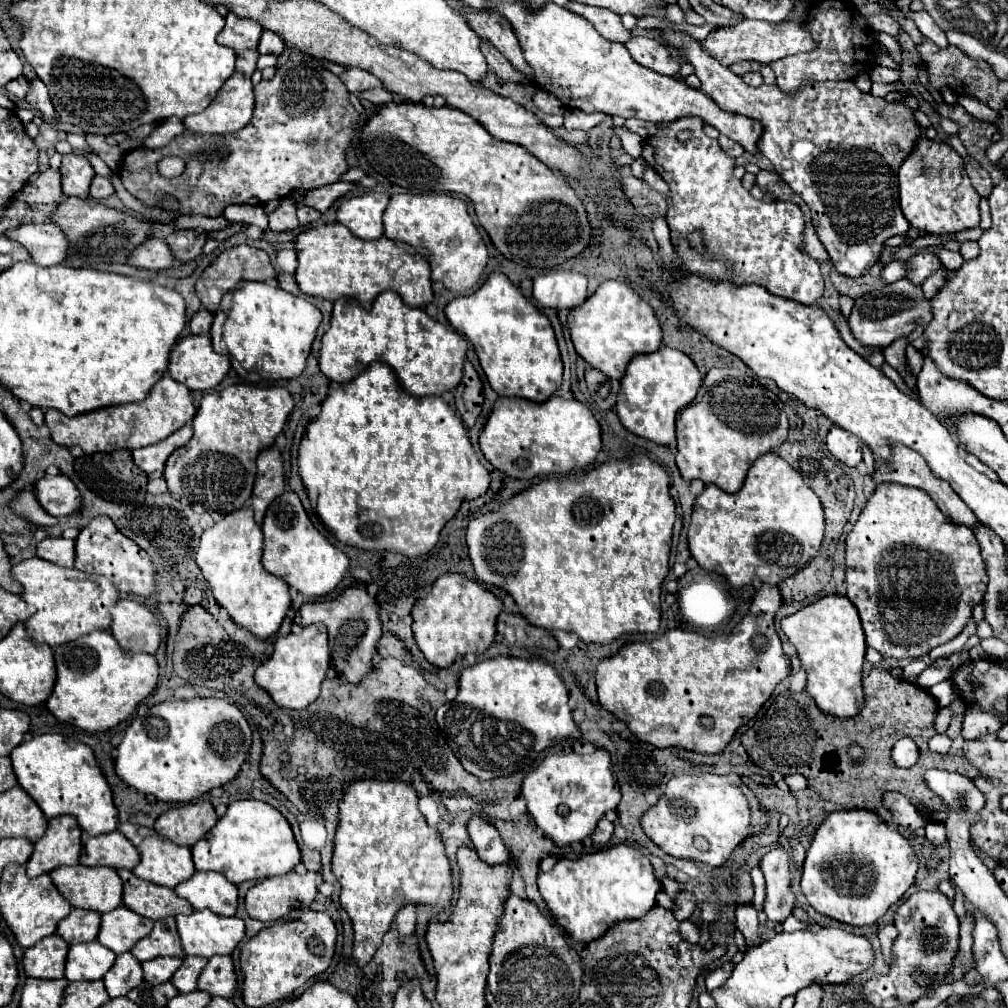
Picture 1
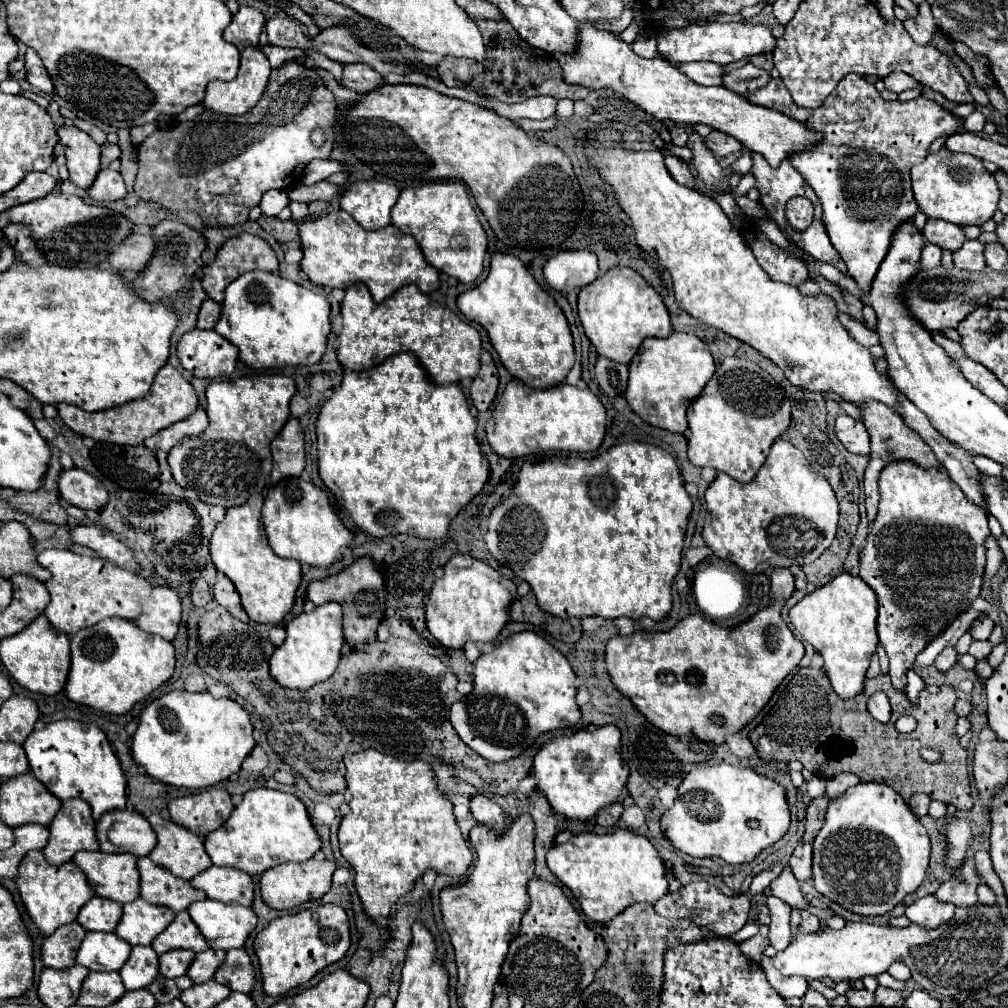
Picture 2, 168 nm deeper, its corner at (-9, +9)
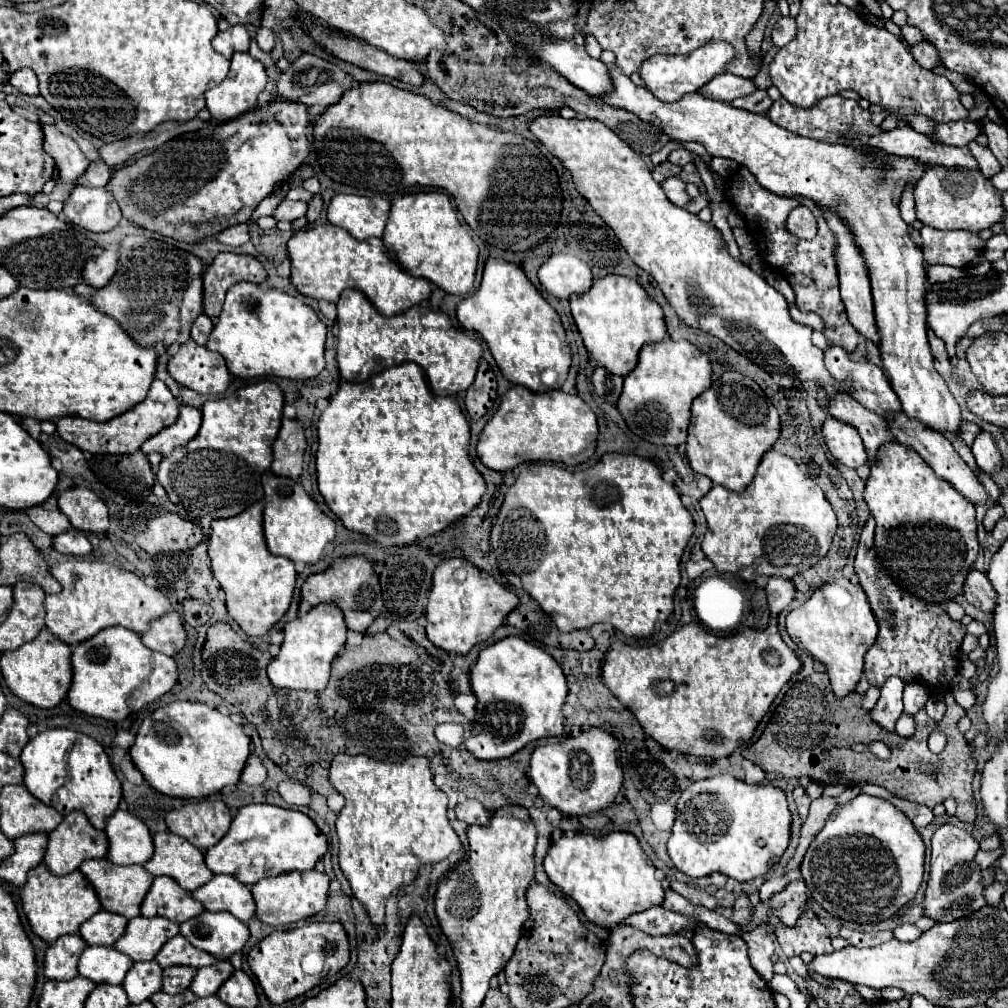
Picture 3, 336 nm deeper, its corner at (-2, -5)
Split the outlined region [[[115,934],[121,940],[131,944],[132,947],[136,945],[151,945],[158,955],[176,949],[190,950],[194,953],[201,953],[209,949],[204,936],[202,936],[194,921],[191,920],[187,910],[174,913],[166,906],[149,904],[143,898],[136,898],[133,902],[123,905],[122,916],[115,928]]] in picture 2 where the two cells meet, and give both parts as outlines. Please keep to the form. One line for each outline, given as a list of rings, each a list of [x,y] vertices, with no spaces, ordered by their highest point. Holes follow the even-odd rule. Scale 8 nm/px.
[[[143,898],[123,905],[123,912],[115,928],[115,934],[132,947],[148,946],[175,918],[175,913],[166,906],[149,904]]]
[[[187,910],[175,913],[174,920],[154,938],[151,947],[158,955],[176,949],[190,950],[194,953],[209,949],[204,936],[191,920]]]

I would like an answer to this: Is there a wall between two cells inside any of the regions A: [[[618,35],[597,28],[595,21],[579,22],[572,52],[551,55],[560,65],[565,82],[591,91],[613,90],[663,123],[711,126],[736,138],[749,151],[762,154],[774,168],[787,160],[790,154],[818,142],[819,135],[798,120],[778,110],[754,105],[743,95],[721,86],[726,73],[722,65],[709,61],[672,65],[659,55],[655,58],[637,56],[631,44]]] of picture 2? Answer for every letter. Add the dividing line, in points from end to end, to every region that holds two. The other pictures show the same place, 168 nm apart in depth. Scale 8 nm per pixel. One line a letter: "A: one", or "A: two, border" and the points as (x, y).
A: two, border (675, 65), (679, 71), (685, 73), (693, 81), (704, 85), (720, 85)

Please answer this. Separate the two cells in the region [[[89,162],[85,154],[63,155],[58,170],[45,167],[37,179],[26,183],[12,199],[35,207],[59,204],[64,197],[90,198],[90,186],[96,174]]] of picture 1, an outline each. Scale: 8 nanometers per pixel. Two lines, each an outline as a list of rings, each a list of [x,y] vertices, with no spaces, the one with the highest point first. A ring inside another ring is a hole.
[[[75,153],[63,155],[61,166],[62,191],[65,197],[90,198],[90,186],[95,177],[95,171],[85,154]]]
[[[45,167],[37,179],[26,183],[22,189],[15,192],[12,199],[27,203],[28,206],[56,205],[64,198],[61,183],[61,172]]]

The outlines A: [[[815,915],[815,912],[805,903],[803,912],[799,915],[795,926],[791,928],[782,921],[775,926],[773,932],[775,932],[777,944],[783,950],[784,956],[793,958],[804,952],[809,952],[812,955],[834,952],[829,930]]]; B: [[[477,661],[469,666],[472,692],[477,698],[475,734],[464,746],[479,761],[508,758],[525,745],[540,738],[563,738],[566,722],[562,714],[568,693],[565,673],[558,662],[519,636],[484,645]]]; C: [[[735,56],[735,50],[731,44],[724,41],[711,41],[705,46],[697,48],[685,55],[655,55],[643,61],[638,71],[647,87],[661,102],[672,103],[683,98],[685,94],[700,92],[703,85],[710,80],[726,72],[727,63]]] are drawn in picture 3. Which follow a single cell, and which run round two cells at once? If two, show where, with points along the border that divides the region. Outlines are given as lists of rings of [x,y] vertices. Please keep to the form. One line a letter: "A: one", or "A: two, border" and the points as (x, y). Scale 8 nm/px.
A: one
B: one
C: one

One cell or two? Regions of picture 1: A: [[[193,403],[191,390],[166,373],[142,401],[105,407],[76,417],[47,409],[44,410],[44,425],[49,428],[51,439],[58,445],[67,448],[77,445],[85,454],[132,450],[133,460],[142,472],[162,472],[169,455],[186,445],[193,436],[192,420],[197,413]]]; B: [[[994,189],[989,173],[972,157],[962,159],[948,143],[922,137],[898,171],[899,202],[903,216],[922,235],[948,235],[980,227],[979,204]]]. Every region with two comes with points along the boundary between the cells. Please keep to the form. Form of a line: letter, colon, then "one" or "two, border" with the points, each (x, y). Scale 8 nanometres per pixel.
A: two, border (191, 422), (185, 423), (157, 442), (131, 449)
B: two, border (965, 159), (963, 161), (964, 170), (970, 183), (981, 198)

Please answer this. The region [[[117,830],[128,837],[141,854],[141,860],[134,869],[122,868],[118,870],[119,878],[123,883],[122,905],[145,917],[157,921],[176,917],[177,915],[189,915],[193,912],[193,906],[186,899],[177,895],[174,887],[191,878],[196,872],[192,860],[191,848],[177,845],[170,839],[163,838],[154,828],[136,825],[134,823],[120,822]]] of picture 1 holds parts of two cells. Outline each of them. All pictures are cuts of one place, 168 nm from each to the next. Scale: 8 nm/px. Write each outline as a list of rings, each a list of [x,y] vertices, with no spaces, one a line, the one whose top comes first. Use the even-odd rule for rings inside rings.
[[[120,822],[117,830],[125,837],[128,837],[129,841],[139,850],[141,860],[137,867],[132,870],[137,877],[144,879],[144,881],[174,889],[179,883],[191,878],[196,872],[190,847],[177,845],[177,843],[173,843],[170,839],[163,838],[154,828],[134,823]]]
[[[122,868],[118,874],[123,883],[122,905],[141,917],[157,921],[193,912],[191,903],[179,897],[174,889],[144,881],[132,869]]]

